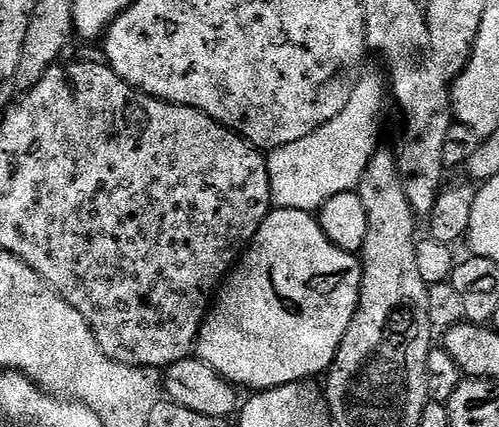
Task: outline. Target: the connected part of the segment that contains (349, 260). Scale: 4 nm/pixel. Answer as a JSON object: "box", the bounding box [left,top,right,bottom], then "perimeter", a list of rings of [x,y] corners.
{"box":[196,209,360,392],"perimeter":[[[270,209],[257,235],[218,289],[197,337],[196,357],[234,386],[246,386],[249,392],[316,379],[316,374],[321,376],[328,371],[339,344],[343,344],[343,336],[355,316],[360,287],[360,257],[331,244],[310,211]]]}

